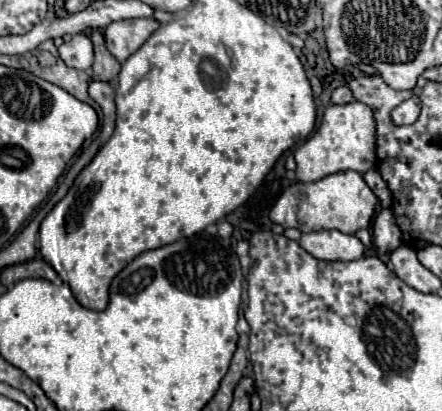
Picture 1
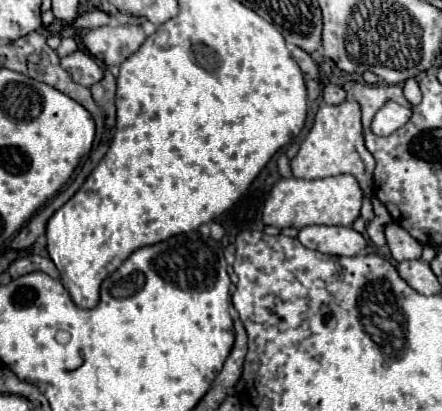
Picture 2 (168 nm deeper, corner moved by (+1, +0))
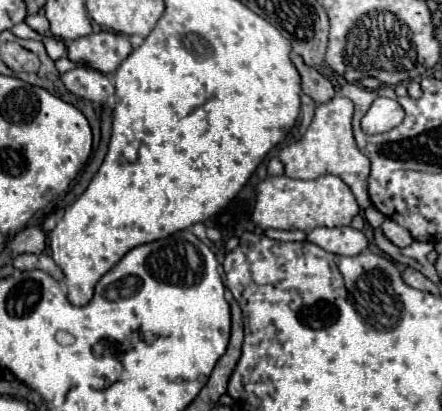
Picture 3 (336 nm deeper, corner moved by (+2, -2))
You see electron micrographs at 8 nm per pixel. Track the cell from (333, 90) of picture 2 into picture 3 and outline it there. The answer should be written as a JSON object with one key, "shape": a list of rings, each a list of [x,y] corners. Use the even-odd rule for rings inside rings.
{"shape":[[[295,52],[291,54],[291,62],[293,62],[293,66],[297,68],[297,72],[301,76],[301,88],[307,96],[311,96],[319,104],[327,102],[335,96],[335,90],[333,90],[331,82],[323,74],[319,74],[315,68],[307,66]]]}

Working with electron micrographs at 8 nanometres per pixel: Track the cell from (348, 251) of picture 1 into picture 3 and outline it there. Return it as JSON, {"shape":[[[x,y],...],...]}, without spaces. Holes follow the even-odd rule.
{"shape":[[[341,226],[341,228],[315,228],[307,240],[311,244],[321,246],[327,252],[341,254],[341,256],[355,256],[367,248],[367,238],[363,232]]]}

